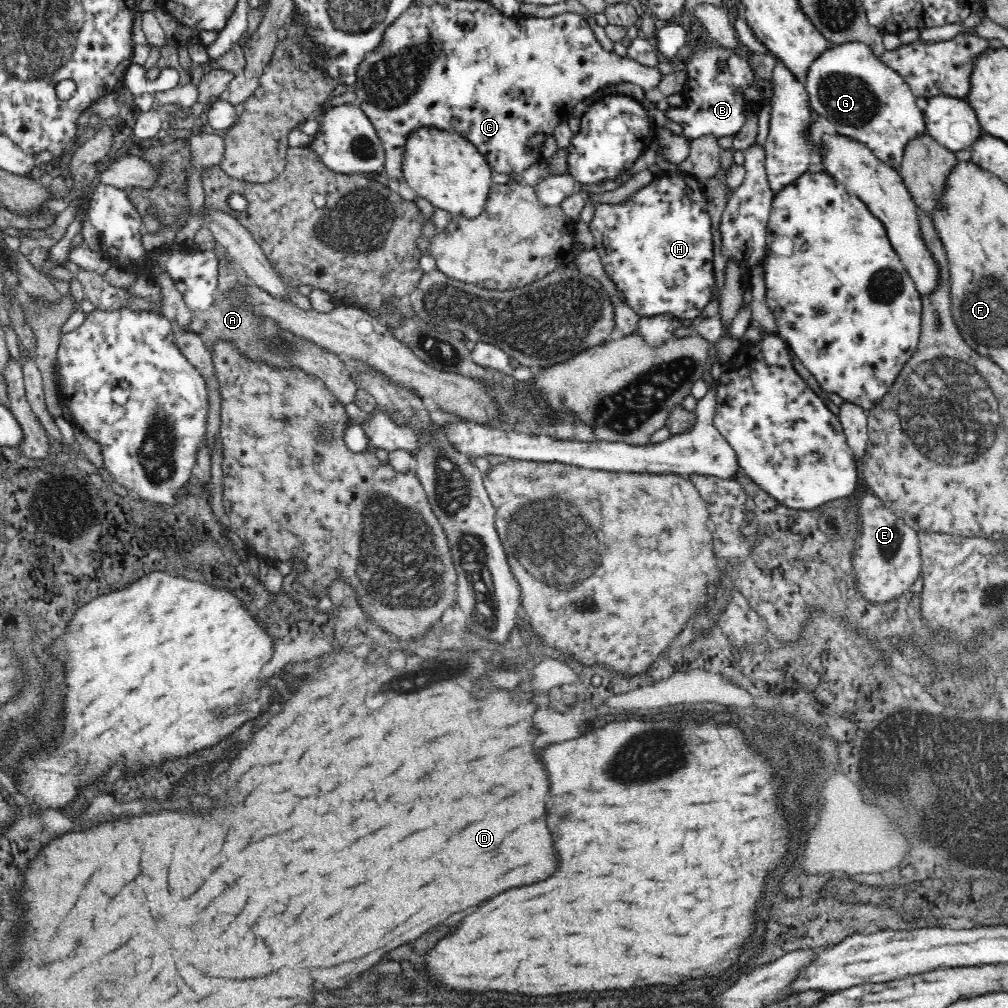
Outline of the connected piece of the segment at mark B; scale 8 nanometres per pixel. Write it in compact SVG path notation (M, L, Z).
M716 42L709 47L701 46L701 51L689 59L686 71L689 74L689 79L685 82L681 93L684 98L691 102L691 105L685 107L677 107L668 105L664 111L664 116L667 118L667 123L672 126L680 126L682 135L690 140L704 136L705 134L734 137L740 132L740 128L744 124L744 118L754 108L759 109L763 102L758 100L756 104L747 100L744 95L740 94L742 88L750 86L752 82L752 66L745 59L742 59L732 50L718 45Z

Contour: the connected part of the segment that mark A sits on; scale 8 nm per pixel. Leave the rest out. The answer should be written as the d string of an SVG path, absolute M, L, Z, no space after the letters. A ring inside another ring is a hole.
M216 243L212 249L217 255L219 266L218 291L211 306L210 311L204 318L206 326L199 332L202 344L212 357L214 346L218 342L229 342L249 362L265 362L268 366L280 368L297 368L303 370L310 376L319 378L328 392L342 406L350 404L355 399L358 386L351 378L351 373L344 364L344 358L336 353L330 352L324 347L320 347L308 338L297 336L285 330L280 323L270 319L268 315L256 313L247 292L247 276L242 277L242 272L238 272L235 261L232 260L225 249Z

